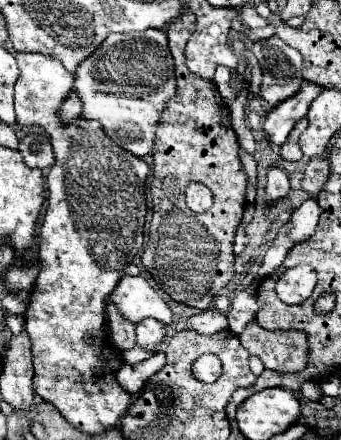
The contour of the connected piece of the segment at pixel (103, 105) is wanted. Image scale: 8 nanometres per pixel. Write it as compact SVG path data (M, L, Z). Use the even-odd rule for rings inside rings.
M160 30L110 34L100 48L76 70L74 90L82 98L82 118L98 120L106 134L134 156L154 154L154 132L162 122L162 108L174 98L176 76L168 40Z

